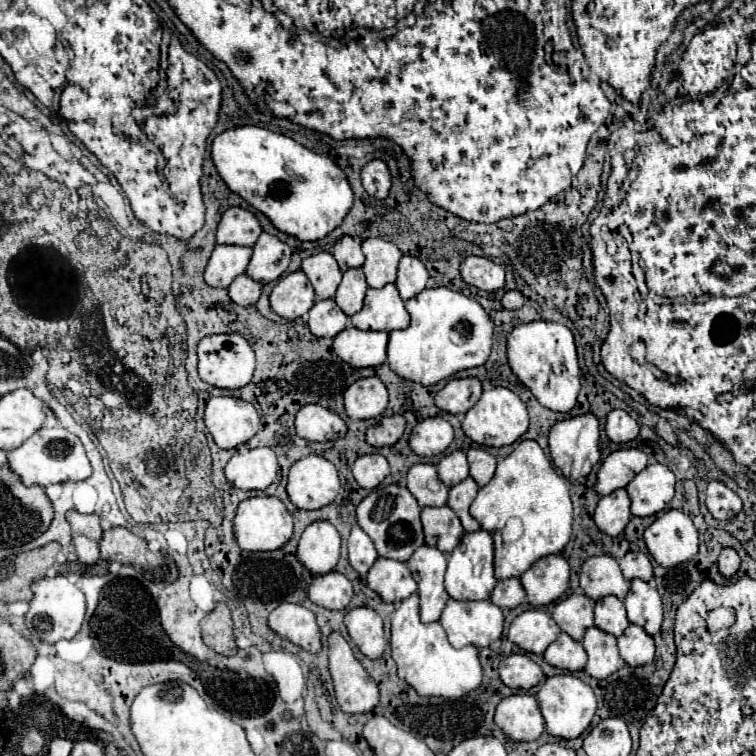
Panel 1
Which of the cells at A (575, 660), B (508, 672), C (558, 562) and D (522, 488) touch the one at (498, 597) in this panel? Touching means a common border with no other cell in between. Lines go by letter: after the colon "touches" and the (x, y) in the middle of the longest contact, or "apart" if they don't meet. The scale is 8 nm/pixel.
A: apart
B: apart
C: touches (524, 589)
D: touches (509, 577)

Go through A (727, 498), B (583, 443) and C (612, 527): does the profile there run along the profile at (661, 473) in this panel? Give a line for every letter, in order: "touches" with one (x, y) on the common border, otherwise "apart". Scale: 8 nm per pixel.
A: apart
B: apart
C: touches (630, 500)

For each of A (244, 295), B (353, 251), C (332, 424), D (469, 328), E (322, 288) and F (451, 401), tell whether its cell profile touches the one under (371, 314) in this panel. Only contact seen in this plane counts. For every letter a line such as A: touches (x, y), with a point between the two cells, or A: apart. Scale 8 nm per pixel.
A: apart
B: apart
C: apart
D: touches (410, 320)
E: apart
F: apart

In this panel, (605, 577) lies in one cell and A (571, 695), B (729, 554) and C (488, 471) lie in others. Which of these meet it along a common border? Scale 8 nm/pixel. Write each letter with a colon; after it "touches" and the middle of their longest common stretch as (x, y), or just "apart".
A: apart
B: apart
C: apart

